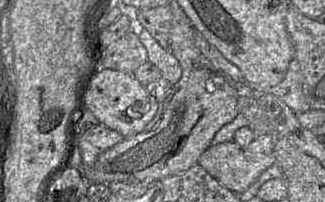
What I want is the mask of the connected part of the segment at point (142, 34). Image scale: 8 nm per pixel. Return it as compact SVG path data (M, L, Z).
M134 24L132 31L138 35L147 50L148 62L157 66L162 72L162 77L172 86L176 85L182 75L182 69L176 57L170 50L163 48L147 30L138 28Z

